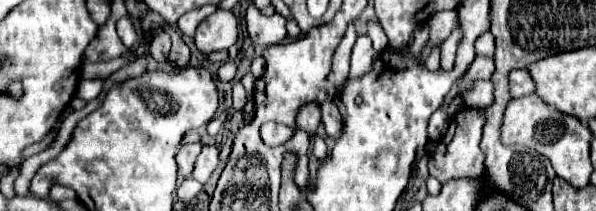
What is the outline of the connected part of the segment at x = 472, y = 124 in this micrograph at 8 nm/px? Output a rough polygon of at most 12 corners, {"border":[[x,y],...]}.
{"border":[[459,110],[437,142],[429,174],[479,178],[485,116]]}

